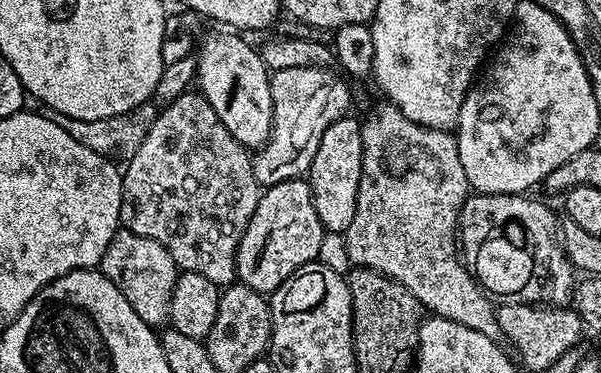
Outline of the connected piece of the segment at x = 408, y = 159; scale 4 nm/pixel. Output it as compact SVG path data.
M381 104L375 107L374 117L362 121L362 170L356 215L344 234L351 266L383 273L408 287L423 310L433 316L472 327L472 331L480 331L488 339L501 342L503 335L495 302L460 260L458 216L471 187L460 164L457 136L445 129L429 129L412 123L396 106Z

